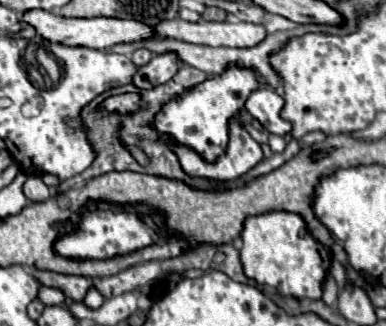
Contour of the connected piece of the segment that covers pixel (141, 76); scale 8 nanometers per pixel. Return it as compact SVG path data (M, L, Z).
M174 53L152 55L152 59L146 65L138 67L132 81L138 89L152 89L156 85L170 81L176 75L178 67L180 67L180 61L178 57L174 57Z

